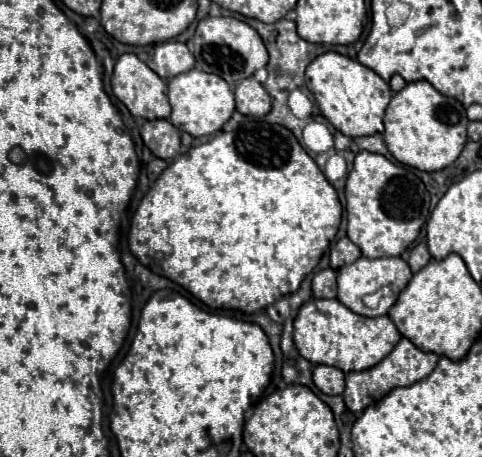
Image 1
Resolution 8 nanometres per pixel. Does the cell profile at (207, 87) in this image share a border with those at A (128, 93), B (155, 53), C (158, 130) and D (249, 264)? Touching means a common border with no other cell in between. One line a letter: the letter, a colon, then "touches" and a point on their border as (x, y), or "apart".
A: touches (168, 99)
B: touches (181, 72)
C: touches (175, 125)
D: touches (213, 134)

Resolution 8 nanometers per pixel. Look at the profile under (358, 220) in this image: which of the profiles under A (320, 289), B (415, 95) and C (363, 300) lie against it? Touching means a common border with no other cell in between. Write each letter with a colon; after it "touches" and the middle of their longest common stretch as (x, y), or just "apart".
A: apart
B: touches (405, 165)
C: touches (382, 257)

